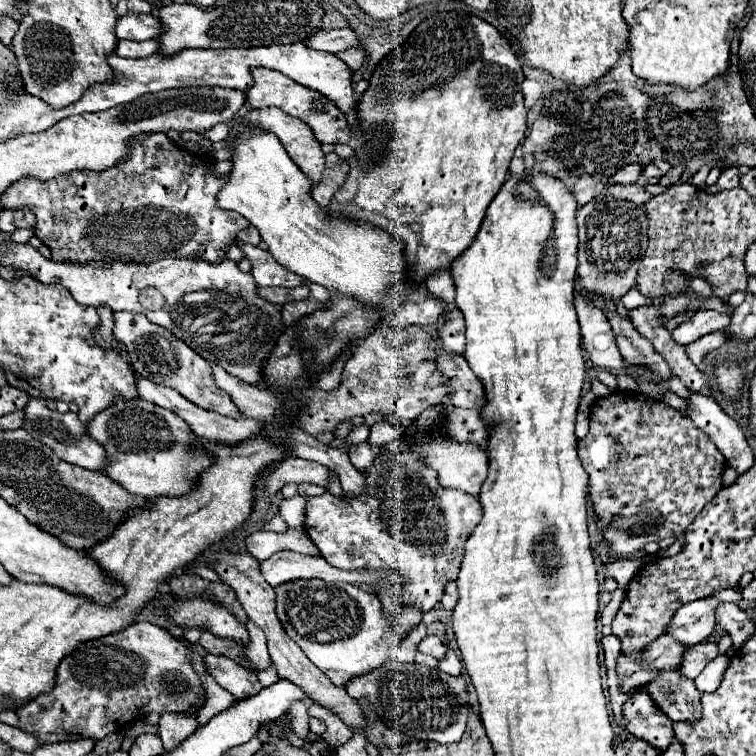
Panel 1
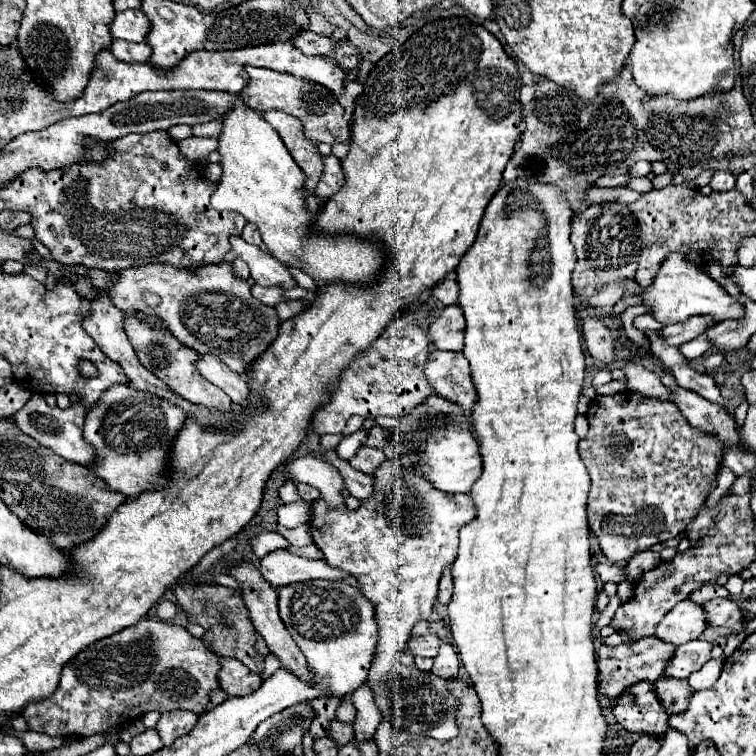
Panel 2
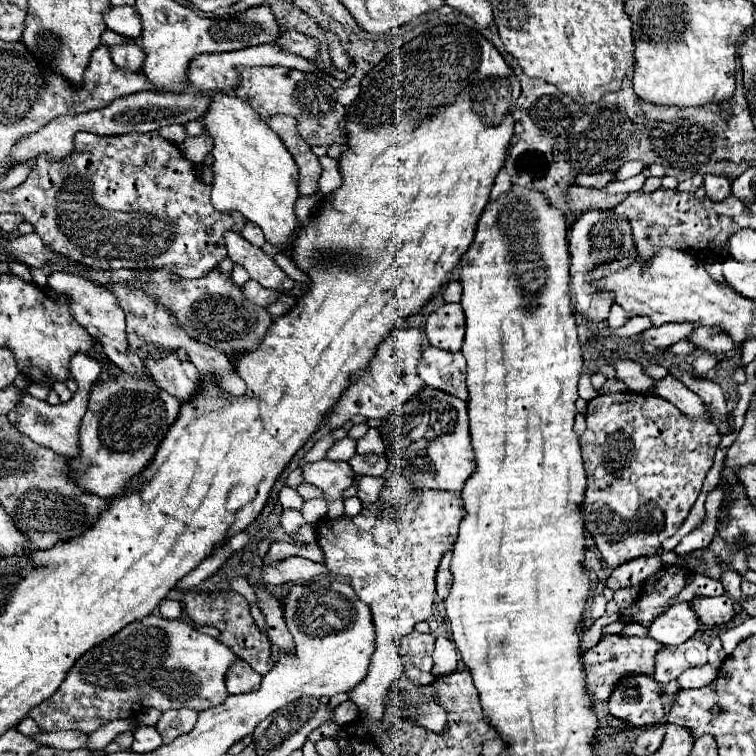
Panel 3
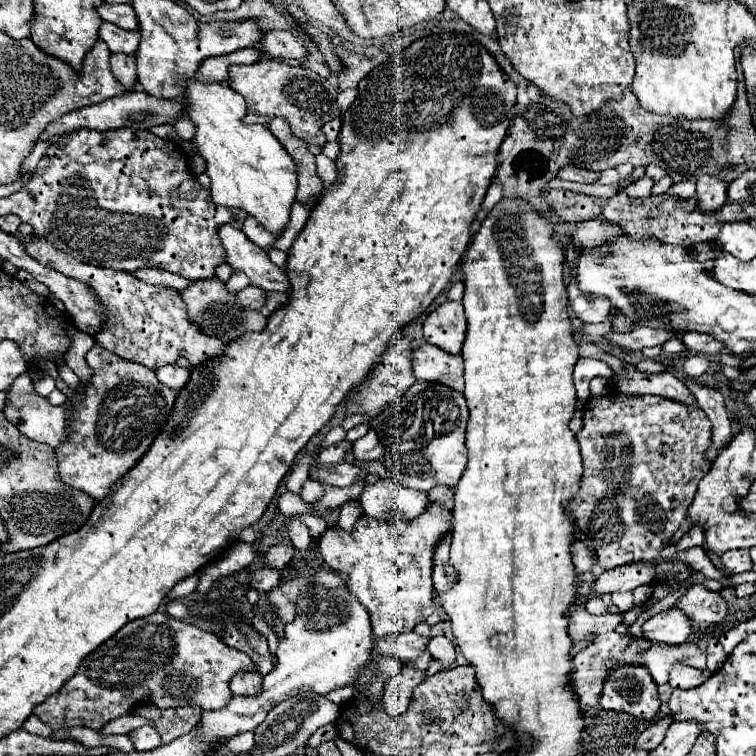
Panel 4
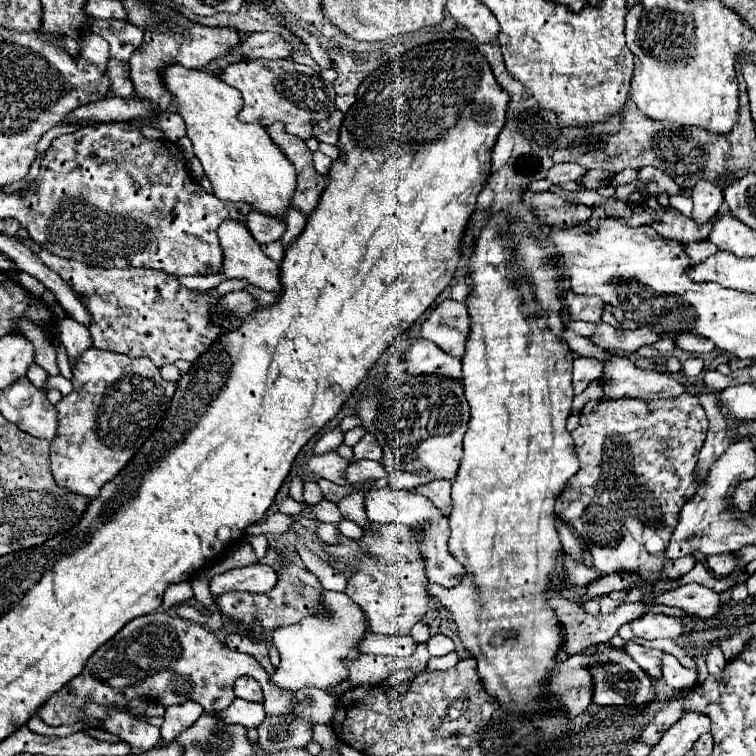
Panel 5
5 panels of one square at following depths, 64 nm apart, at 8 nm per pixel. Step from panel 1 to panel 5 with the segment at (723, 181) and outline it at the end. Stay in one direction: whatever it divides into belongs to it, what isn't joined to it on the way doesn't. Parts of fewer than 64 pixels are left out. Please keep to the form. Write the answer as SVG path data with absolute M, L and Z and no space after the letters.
M698 182L694 186L694 192L690 198L694 200L692 220L696 220L698 224L706 224L720 210L720 204L724 202L722 188L714 186L710 182Z

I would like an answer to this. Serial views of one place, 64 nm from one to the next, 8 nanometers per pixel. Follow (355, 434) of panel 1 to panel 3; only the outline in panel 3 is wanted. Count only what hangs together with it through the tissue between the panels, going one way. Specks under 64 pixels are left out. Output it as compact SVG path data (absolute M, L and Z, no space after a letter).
M344 438L334 442L334 446L328 450L326 460L350 460L356 454L356 440L352 438Z

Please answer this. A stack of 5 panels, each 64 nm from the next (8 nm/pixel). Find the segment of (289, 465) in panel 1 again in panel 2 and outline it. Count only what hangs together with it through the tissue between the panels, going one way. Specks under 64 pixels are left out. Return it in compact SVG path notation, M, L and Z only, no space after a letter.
M314 456L298 458L288 466L288 478L294 482L306 482L318 488L330 508L340 508L344 504L344 498L342 498L344 478L326 460L320 460Z

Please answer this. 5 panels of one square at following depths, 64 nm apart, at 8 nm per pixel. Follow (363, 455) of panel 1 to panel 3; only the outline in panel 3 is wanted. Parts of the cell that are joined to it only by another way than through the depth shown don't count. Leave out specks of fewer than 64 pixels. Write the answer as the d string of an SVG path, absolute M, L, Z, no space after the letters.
M360 456L348 460L354 468L356 476L384 476L386 474L386 458L384 456Z

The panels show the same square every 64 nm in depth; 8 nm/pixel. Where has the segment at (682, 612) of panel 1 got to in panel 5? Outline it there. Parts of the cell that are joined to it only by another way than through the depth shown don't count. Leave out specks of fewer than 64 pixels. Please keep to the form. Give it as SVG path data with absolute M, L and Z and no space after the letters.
M644 614L630 622L630 628L636 638L656 640L656 638L678 638L684 632L680 618L666 616L666 614Z

